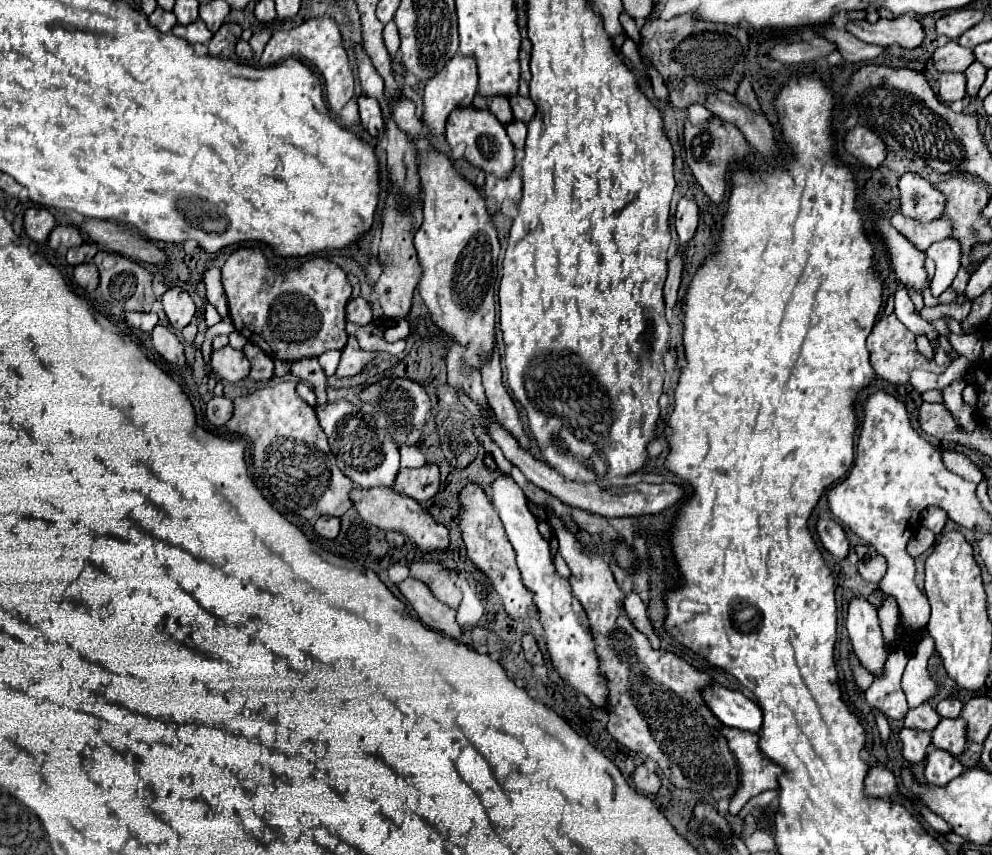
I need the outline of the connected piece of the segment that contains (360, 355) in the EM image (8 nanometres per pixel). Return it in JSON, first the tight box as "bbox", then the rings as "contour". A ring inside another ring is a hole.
{"bbox":[336,336,376,378],"contour":[[[356,336],[348,338],[346,348],[342,350],[342,358],[340,358],[340,366],[336,370],[338,378],[344,376],[356,376],[362,372],[362,368],[376,358],[376,352],[364,352],[356,340]]]}

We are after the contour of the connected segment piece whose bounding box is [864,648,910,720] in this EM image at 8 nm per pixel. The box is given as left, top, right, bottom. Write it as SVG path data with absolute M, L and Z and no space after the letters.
M896 648L890 654L890 658L886 660L882 680L874 680L872 686L864 692L868 704L874 710L878 710L884 716L894 718L894 720L902 720L908 712L906 696L900 688L900 678L902 678L908 658L910 658L908 650Z

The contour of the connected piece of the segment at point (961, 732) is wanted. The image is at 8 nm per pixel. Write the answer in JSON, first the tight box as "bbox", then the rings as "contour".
{"bbox":[932,718,966,756],"contour":[[[942,718],[932,732],[932,744],[940,750],[960,756],[966,748],[966,720],[964,718]]]}

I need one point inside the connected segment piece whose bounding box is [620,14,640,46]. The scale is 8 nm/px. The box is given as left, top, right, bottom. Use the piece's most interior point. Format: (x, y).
(630, 28)

